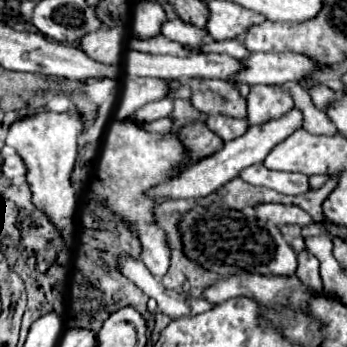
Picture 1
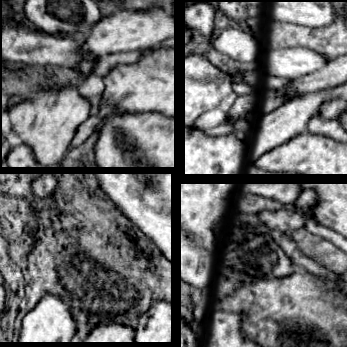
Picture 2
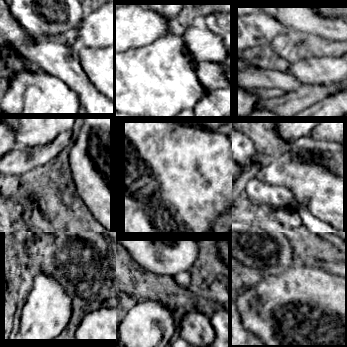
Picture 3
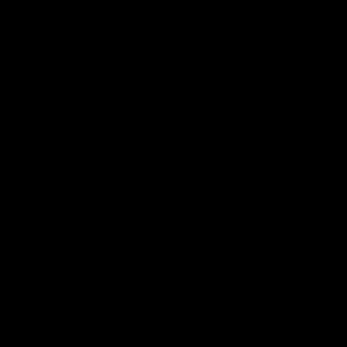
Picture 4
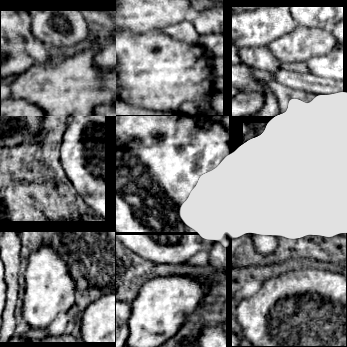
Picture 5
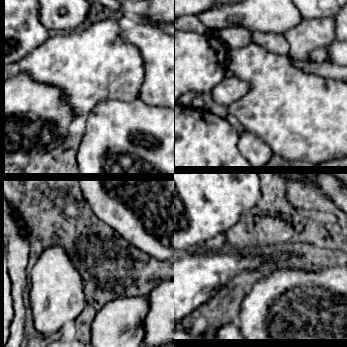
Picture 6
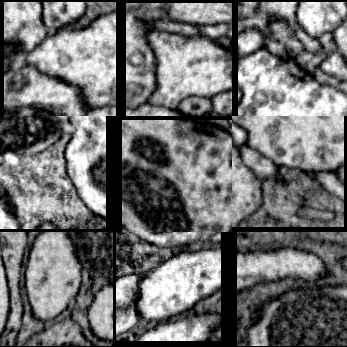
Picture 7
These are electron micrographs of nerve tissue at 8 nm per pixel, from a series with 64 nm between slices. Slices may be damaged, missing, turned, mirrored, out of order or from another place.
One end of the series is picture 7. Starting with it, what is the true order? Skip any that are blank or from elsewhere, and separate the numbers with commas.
7, 6, 5, 3, 2, 1

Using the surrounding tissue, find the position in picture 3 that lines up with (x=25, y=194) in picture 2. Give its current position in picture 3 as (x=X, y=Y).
(x=8, y=198)

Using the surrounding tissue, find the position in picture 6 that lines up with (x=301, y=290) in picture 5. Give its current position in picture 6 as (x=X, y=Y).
(x=302, y=283)

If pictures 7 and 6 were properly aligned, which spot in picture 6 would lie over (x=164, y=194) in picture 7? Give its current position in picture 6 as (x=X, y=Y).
(x=161, y=197)

